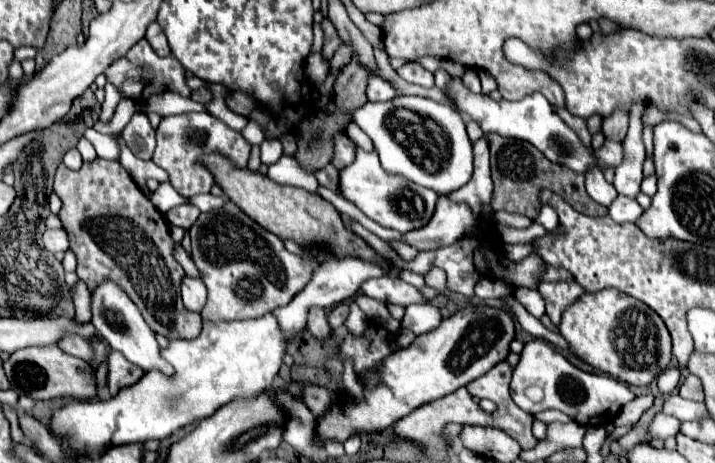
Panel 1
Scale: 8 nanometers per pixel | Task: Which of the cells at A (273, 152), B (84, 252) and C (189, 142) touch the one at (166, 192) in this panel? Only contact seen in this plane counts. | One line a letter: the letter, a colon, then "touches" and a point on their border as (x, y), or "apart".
A: apart
B: touches (156, 207)
C: touches (176, 190)

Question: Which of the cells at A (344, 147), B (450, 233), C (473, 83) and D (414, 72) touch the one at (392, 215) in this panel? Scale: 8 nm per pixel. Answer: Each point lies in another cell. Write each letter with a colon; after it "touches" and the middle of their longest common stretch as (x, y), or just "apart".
A: touches (352, 161)
B: touches (428, 221)
C: apart
D: apart

